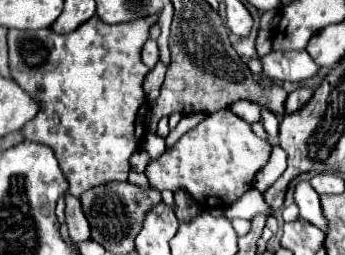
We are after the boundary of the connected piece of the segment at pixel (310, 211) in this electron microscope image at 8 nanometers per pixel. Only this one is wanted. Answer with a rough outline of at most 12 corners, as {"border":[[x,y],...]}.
{"border":[[298,182],[294,202],[300,218],[326,232],[320,200],[310,182]]}

